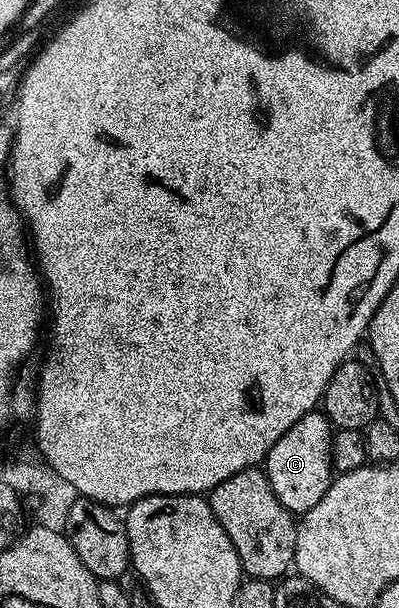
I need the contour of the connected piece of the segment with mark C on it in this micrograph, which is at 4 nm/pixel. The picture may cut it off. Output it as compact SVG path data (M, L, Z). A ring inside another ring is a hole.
M320 410L308 411L265 455L263 470L269 479L271 489L275 489L275 497L281 504L294 513L309 511L323 498L323 493L333 484L335 472L331 461L331 441L334 426Z

